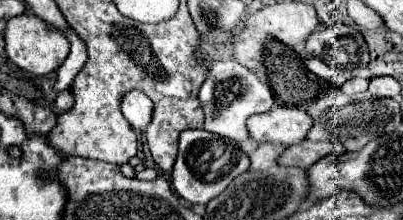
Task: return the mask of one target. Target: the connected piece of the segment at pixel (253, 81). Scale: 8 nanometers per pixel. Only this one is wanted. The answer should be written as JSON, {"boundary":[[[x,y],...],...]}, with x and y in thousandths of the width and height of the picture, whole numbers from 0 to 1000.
{"boundary":[[[548,268],[524,295],[524,332],[494,414],[494,468],[509,514],[504,586],[543,623],[563,623],[593,659],[618,632],[613,541],[638,514],[658,514],[682,477],[682,441],[663,377],[653,377],[628,323],[588,286],[583,268]]]}

